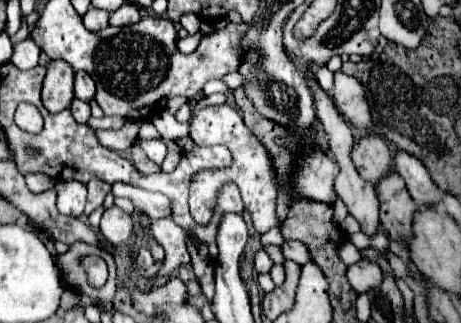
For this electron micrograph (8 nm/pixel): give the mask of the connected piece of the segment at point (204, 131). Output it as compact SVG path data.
M221 104L221 106L207 106L203 110L199 110L193 120L191 120L191 138L197 144L203 146L213 146L213 144L225 144L231 154L233 154L233 164L224 169L199 170L197 174L193 174L191 184L189 184L189 198L200 200L200 208L191 206L191 214L194 220L201 225L206 225L211 218L213 209L216 205L218 188L222 188L229 182L235 182L241 190L241 198L245 204L245 210L251 214L253 218L253 226L259 234L265 234L271 226L275 226L275 196L277 196L277 184L275 184L275 168L273 168L273 160L269 156L269 152L265 150L265 146L257 140L257 136L253 136L253 132L249 132L249 128L245 128L243 118L237 114L235 108L231 108L229 104Z

